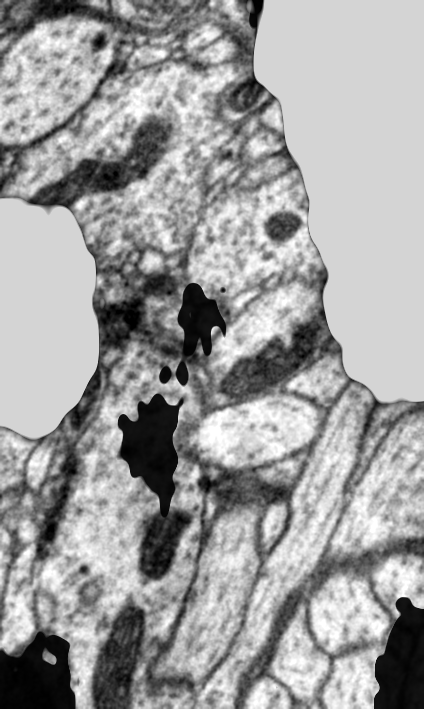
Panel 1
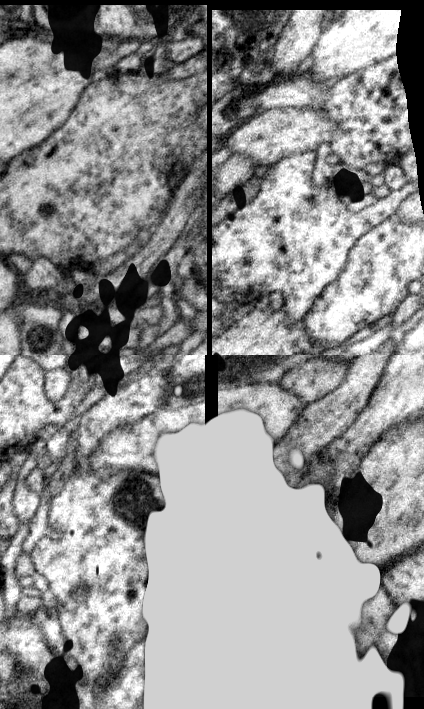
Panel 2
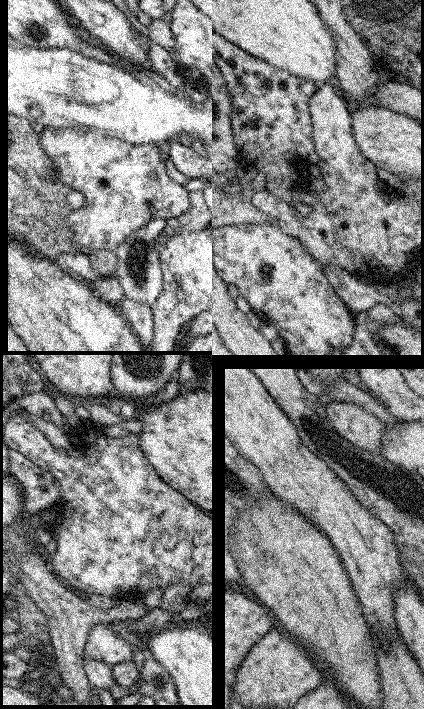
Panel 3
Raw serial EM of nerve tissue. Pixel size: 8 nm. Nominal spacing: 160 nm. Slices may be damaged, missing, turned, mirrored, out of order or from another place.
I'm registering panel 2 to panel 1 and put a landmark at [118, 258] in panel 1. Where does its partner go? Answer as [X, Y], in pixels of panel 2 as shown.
[113, 263]

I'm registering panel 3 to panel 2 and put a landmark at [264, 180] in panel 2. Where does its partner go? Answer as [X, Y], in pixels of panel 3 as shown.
[367, 170]

